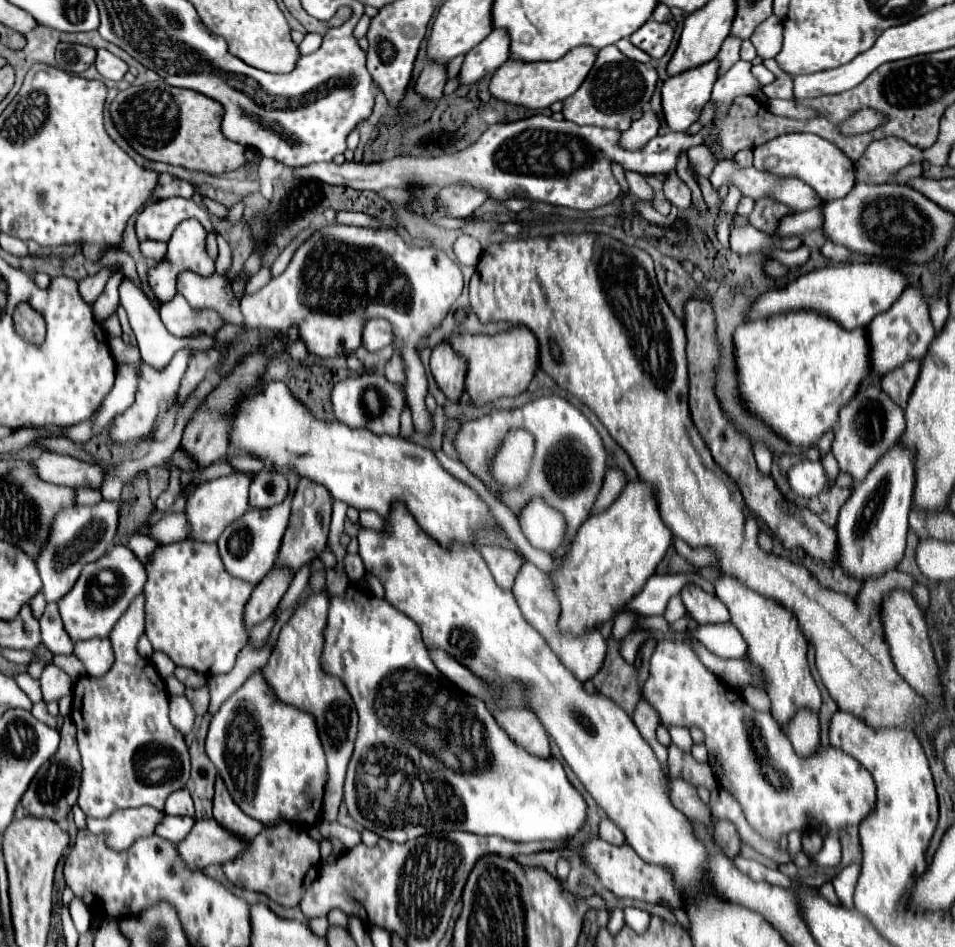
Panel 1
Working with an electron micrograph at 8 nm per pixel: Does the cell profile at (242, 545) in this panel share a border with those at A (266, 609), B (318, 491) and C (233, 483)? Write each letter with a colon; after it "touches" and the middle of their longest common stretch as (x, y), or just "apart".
A: touches (264, 576)
B: touches (284, 530)
C: touches (231, 522)

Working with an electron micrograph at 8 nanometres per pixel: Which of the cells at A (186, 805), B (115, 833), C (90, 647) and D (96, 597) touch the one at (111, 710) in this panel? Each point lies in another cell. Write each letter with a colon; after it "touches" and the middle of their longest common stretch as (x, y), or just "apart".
A: touches (172, 794)
B: touches (126, 808)
C: touches (111, 665)
D: touches (123, 613)

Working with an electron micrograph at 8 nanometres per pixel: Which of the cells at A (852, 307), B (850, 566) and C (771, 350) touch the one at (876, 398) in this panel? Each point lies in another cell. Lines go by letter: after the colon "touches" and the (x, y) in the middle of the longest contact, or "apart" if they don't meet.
A: apart
B: touches (876, 462)
C: touches (843, 406)

